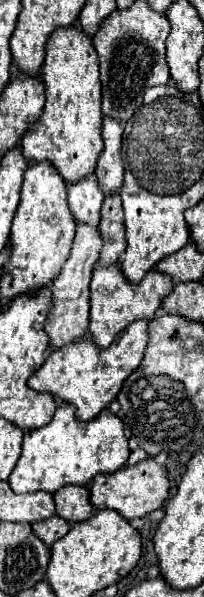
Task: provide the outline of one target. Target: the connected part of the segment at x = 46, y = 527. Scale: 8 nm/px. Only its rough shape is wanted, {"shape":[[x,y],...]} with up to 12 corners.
{"shape":[[54,514],[38,520],[32,530],[50,546],[70,530],[70,524]]}

